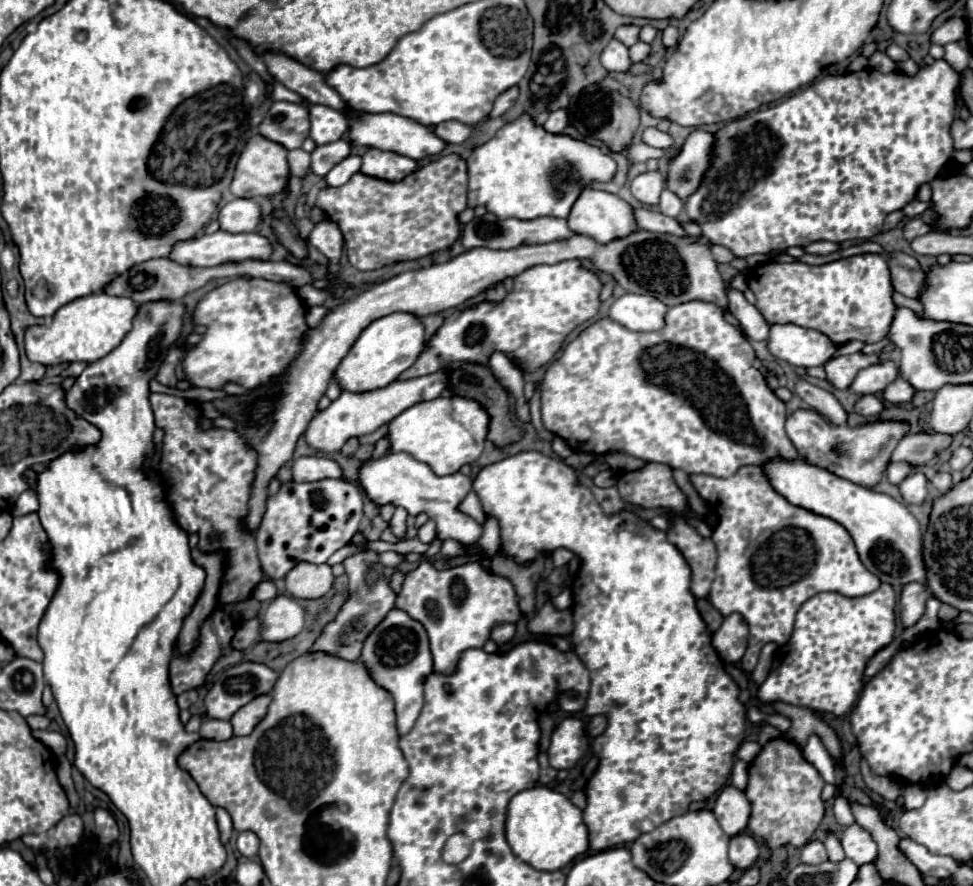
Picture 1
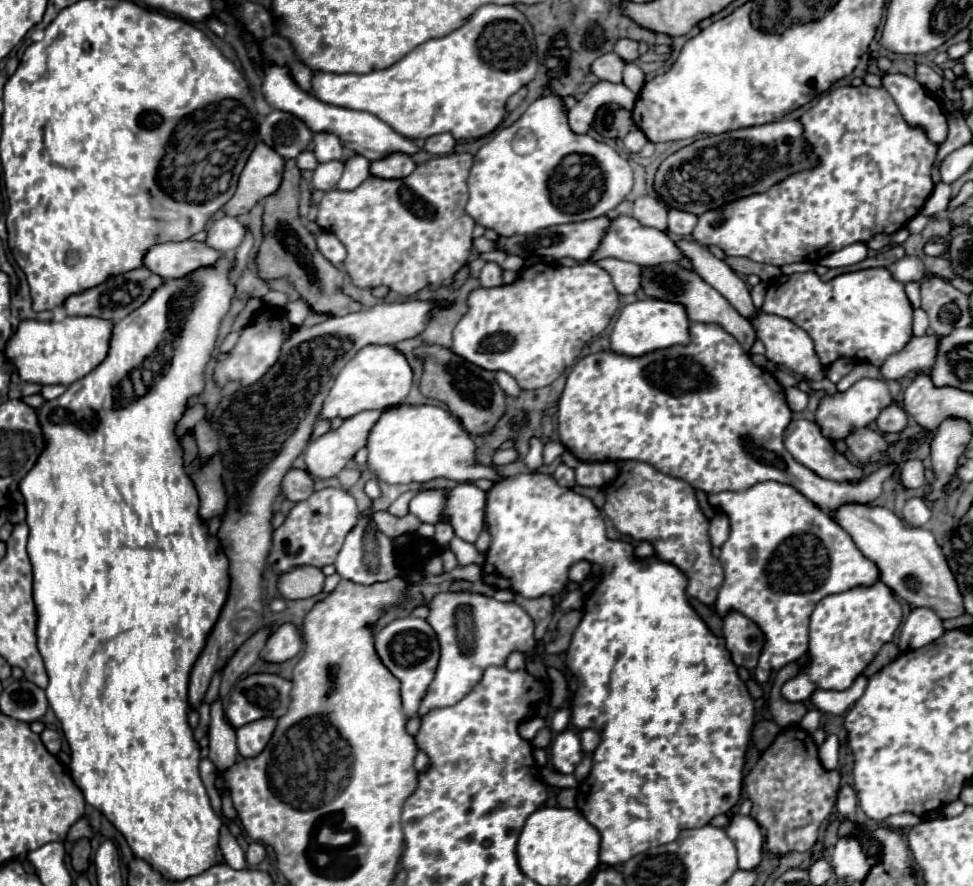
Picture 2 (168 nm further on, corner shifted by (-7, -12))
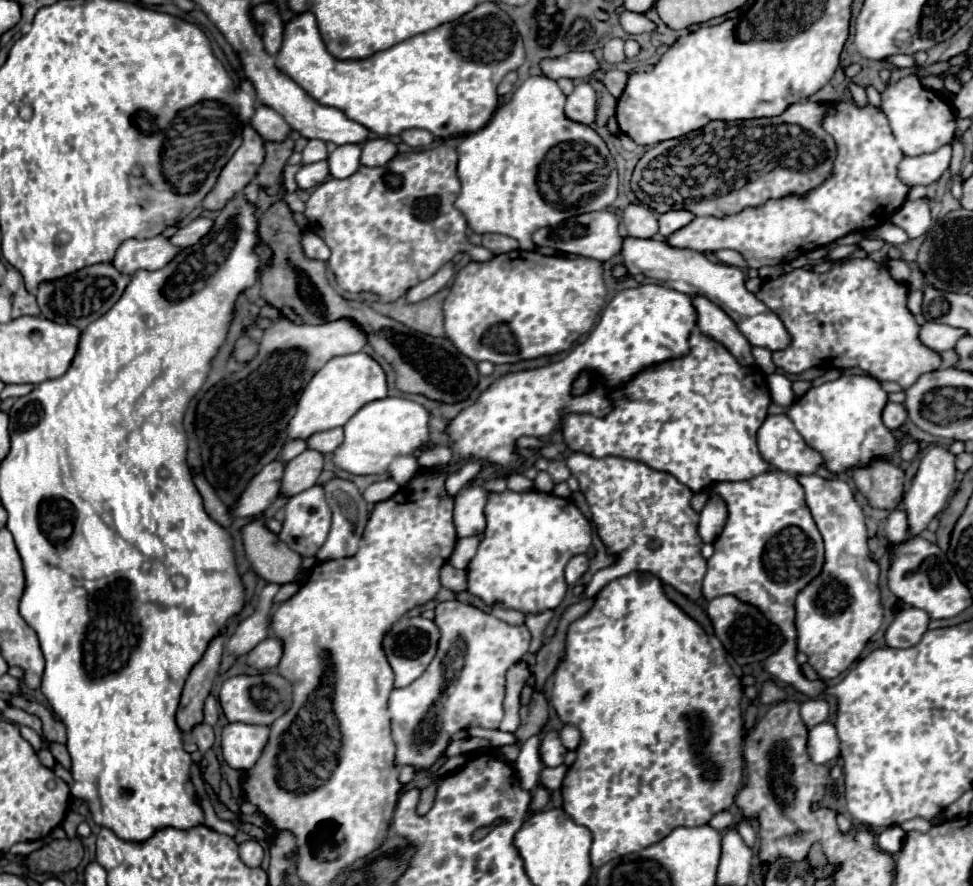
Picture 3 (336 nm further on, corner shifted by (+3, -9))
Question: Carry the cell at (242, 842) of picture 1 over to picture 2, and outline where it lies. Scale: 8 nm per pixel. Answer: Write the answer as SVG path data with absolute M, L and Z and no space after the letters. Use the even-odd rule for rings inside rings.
M250 843L248 851L246 851L246 861L248 861L248 867L256 867L258 863L262 863L266 857L266 849L262 843Z

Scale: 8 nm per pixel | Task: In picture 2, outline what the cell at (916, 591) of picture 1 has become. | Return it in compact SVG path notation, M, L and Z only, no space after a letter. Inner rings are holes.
M918 607L918 609L912 609L912 613L906 617L906 621L900 629L898 647L900 647L900 651L918 649L918 647L930 645L934 639L942 637L942 633L944 633L942 619L938 619L938 615L932 609Z

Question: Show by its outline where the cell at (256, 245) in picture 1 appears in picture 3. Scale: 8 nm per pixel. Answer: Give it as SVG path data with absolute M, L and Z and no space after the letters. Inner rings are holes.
M154 236L146 240L126 240L118 248L112 264L124 274L134 274L138 270L160 270L178 252L180 248L164 236Z

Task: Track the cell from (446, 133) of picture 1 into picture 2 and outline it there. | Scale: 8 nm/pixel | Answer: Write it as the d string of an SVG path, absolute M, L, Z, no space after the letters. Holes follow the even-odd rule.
M450 133L432 135L424 141L424 151L432 153L432 155L448 155L454 151L454 147L456 147L456 139Z

